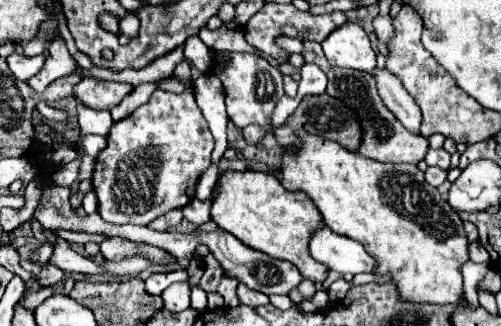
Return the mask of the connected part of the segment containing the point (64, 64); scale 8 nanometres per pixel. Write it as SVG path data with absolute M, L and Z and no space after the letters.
M61 35L53 43L49 43L47 51L49 51L49 57L45 59L43 69L37 75L33 75L31 79L27 79L27 85L33 87L39 93L45 91L45 87L51 81L55 81L55 79L59 79L59 77L69 75L69 73L75 71L75 61L69 55L67 45L65 45L65 39Z

